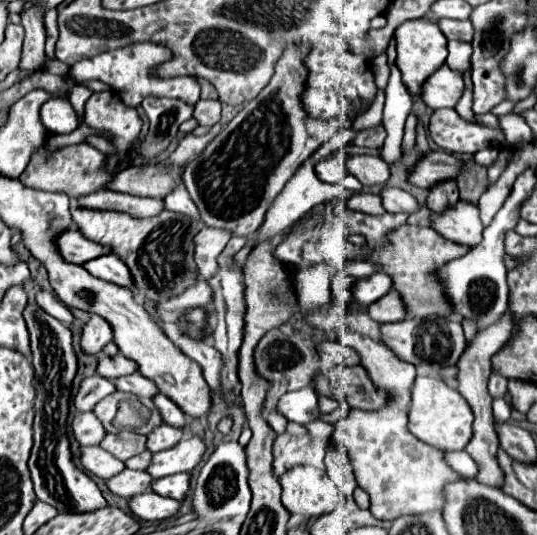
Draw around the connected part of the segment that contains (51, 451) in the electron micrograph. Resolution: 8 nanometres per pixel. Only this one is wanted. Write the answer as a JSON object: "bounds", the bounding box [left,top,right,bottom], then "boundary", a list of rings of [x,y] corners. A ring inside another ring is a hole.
{"bounds":[25,302,107,512],"boundary":[[[31,302],[25,312],[25,322],[31,340],[31,364],[35,368],[35,424],[33,424],[33,456],[29,458],[31,480],[35,484],[37,500],[53,504],[59,512],[93,512],[107,506],[97,484],[83,474],[73,462],[67,436],[71,386],[77,374],[77,356],[73,350],[71,330],[49,316],[43,308]]]}

